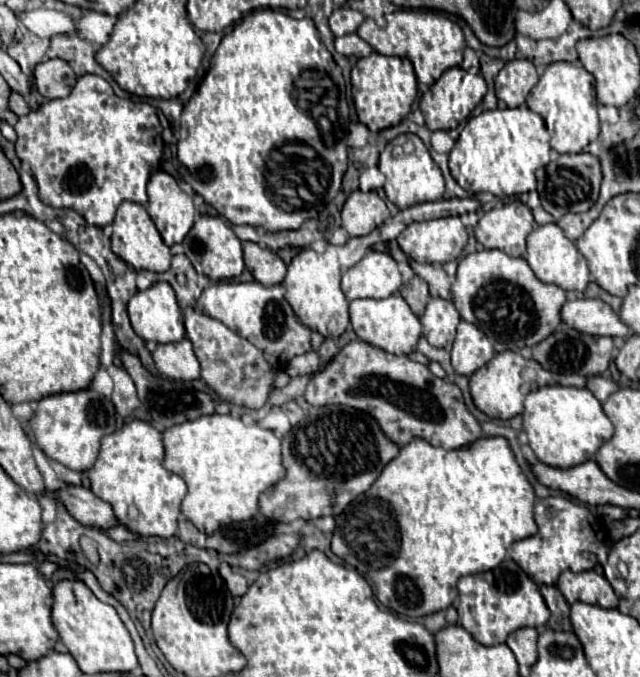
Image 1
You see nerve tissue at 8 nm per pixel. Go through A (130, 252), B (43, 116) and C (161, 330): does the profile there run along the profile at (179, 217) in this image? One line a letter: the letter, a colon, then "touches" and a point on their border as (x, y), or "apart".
A: touches (156, 227)
B: touches (146, 186)
C: apart

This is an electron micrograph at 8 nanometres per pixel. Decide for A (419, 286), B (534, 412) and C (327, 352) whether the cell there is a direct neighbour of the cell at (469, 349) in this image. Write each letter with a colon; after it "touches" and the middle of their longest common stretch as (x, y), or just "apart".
A: apart
B: apart
C: apart

